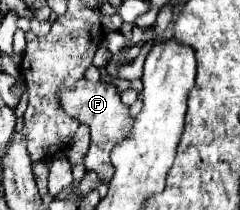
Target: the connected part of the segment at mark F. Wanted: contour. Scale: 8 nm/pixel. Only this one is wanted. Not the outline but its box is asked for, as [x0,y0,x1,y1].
[58,78,132,182]

